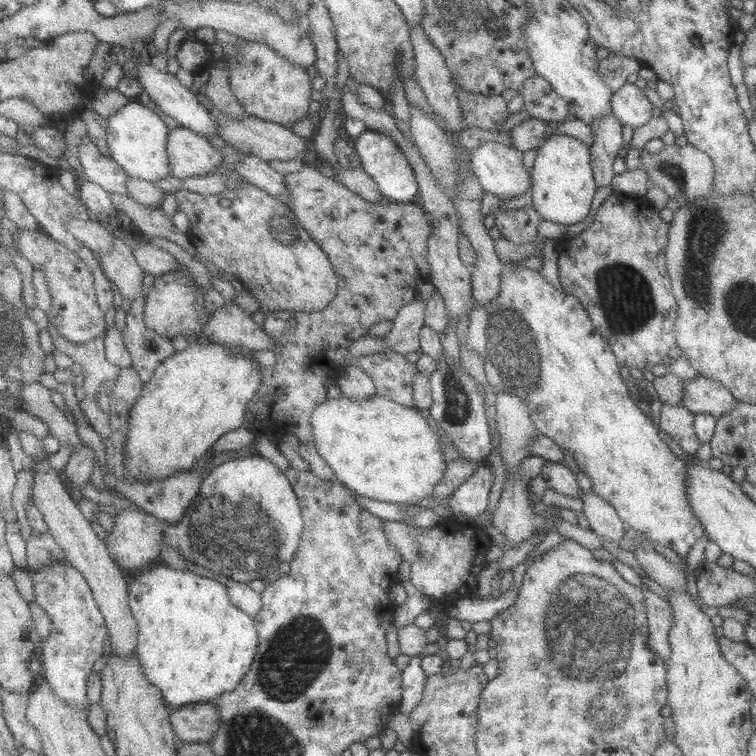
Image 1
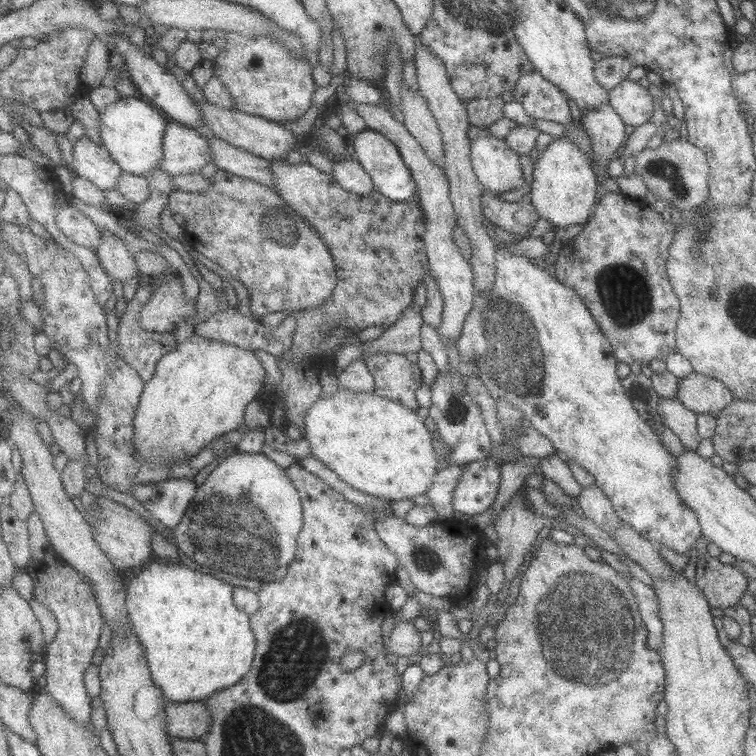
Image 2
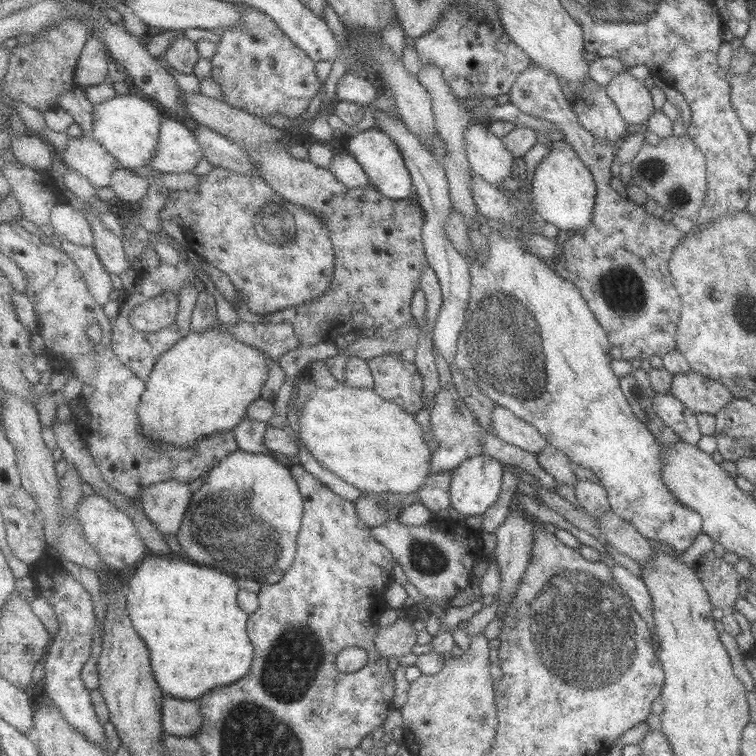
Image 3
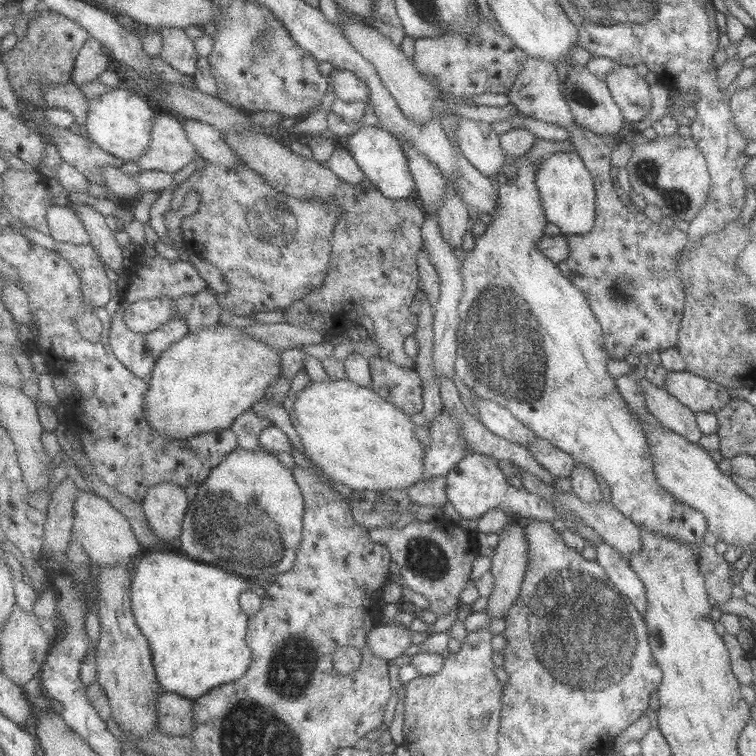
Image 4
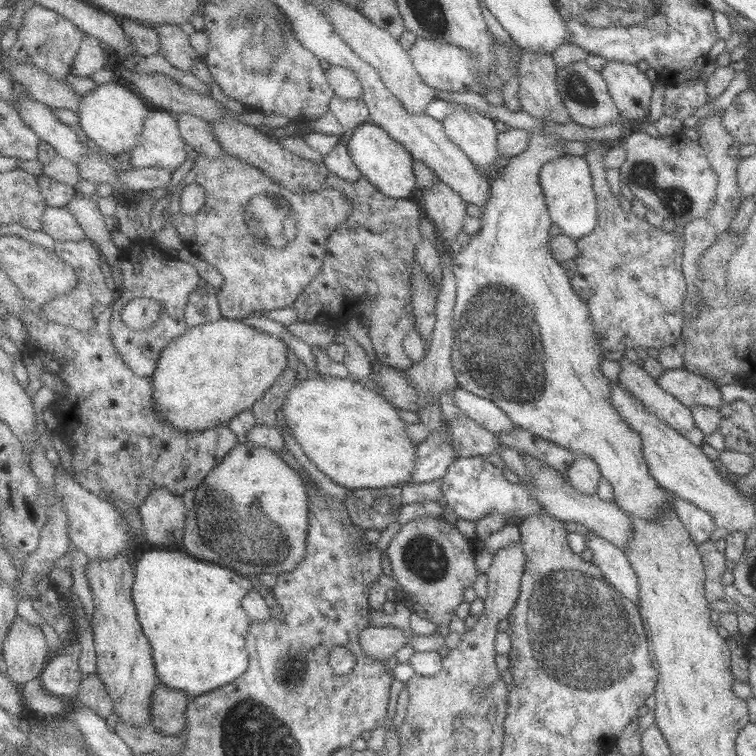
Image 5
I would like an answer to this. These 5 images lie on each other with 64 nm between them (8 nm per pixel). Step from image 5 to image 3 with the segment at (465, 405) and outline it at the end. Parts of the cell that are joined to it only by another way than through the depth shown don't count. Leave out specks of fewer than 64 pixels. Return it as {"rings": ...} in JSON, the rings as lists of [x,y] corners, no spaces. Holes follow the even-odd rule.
{"rings":[[[495,405],[492,412],[492,428],[494,436],[534,454],[548,445],[548,440],[534,426],[499,405]]]}

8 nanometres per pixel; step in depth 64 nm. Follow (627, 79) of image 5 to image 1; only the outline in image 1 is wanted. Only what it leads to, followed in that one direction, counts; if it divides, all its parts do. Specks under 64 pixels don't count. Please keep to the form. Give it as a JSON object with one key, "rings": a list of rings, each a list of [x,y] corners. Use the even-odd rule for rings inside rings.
{"rings":[[[627,82],[621,89],[614,91],[612,108],[620,122],[634,130],[644,126],[653,117],[652,102],[634,83]]]}

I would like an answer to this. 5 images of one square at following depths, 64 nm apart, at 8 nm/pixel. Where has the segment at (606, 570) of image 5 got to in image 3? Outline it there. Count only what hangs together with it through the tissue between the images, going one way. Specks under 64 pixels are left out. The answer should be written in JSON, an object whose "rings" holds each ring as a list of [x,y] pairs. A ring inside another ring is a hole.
{"rings":[[[609,554],[601,556],[601,561],[606,564],[606,566],[610,566],[616,584],[628,594],[628,597],[632,600],[632,604],[634,604],[636,613],[640,614],[646,623],[648,623],[649,630],[652,630],[652,627],[654,627],[654,618],[652,616],[654,606],[652,604],[650,590],[648,590],[643,579],[630,573],[624,566],[614,561],[614,558]]]}

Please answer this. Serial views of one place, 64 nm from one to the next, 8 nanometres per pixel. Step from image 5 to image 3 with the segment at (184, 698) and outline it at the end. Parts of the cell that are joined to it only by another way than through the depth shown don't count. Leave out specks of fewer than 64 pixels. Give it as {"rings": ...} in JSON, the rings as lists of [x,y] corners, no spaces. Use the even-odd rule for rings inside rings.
{"rings":[[[167,695],[164,702],[164,726],[168,735],[197,737],[204,729],[200,700],[186,700]]]}

